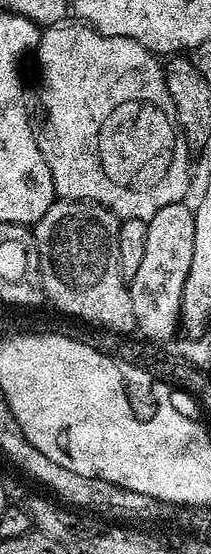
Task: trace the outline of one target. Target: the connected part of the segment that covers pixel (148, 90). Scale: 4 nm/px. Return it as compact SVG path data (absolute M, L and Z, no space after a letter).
M66 22L48 25L42 31L41 41L37 43L35 49L36 56L37 68L41 71L41 108L45 111L45 121L39 124L37 132L37 145L51 170L53 191L60 199L90 200L93 204L101 204L107 210L111 210L122 221L143 220L146 222L155 214L159 214L159 210L163 210L163 206L180 204L186 199L185 195L189 192L189 151L191 151L191 145L181 133L181 127L175 114L175 106L171 102L171 94L167 94L165 69L162 61L154 53L148 52L143 45L131 38L104 36L87 24Z

